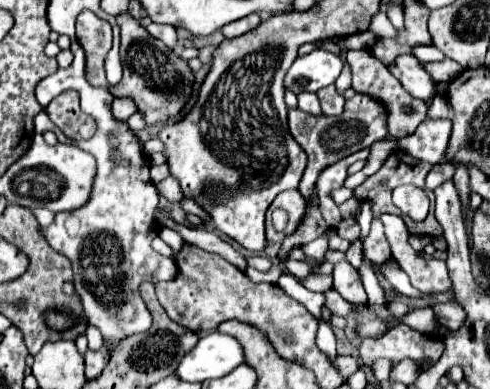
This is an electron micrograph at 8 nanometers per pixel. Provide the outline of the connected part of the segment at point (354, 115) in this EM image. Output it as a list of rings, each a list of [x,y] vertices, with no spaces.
[[[355,95],[353,99],[345,101],[345,109],[337,117],[305,115],[305,111],[289,109],[289,131],[309,157],[309,167],[305,169],[303,179],[299,183],[301,195],[309,199],[319,173],[327,165],[351,155],[355,151],[371,147],[375,141],[381,141],[381,139],[387,137],[387,111],[375,99],[371,99],[367,95]]]

